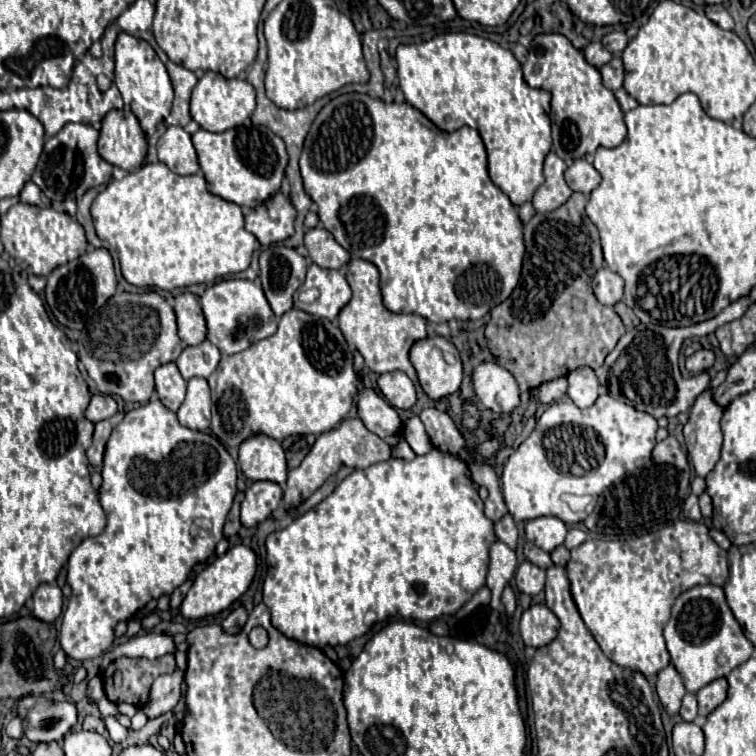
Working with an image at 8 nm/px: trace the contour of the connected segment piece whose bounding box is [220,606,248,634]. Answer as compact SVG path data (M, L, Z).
M240 606L240 608L232 610L230 616L228 616L220 626L222 626L228 634L238 634L238 632L244 628L246 620L248 620L248 614L246 614L246 610Z

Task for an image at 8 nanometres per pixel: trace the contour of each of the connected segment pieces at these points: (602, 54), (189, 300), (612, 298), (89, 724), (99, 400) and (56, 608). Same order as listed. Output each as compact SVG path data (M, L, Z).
M594 40L590 42L586 48L584 48L584 58L588 64L596 66L596 68L602 68L604 64L608 64L612 60L612 54L602 46L602 42Z
M190 292L176 296L174 312L178 320L178 334L186 346L196 346L206 340L208 328L206 328L206 320L198 296Z
M600 268L600 272L594 276L594 294L600 304L614 306L624 296L624 280L610 268Z
M94 716L84 718L84 728L89 731L96 731L101 735L105 735L107 732L102 718L94 718Z
M94 394L92 400L90 400L90 406L86 408L86 418L96 424L96 422L102 422L102 420L114 416L116 410L118 410L118 404L116 404L116 400L112 396Z
M40 584L34 592L34 616L42 622L54 622L62 612L62 592L56 584Z

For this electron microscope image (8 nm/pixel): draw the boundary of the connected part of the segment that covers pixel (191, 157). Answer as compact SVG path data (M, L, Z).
M170 126L158 140L158 158L172 172L188 176L200 170L190 134L182 126Z

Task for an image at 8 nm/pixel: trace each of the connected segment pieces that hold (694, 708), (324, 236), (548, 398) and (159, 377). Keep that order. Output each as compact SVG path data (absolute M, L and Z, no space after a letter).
M686 694L682 700L682 708L680 708L680 716L686 722L694 722L698 716L698 702L694 694Z
M322 226L308 230L304 236L304 242L306 242L306 248L308 248L312 262L322 266L322 268L342 270L350 262L350 254Z
M566 378L552 380L552 382L540 386L540 402L542 402L542 404L556 402L556 400L560 400L562 396L566 396Z
M174 362L162 364L154 372L156 376L156 394L158 400L172 412L178 412L186 394L186 380L180 376Z

